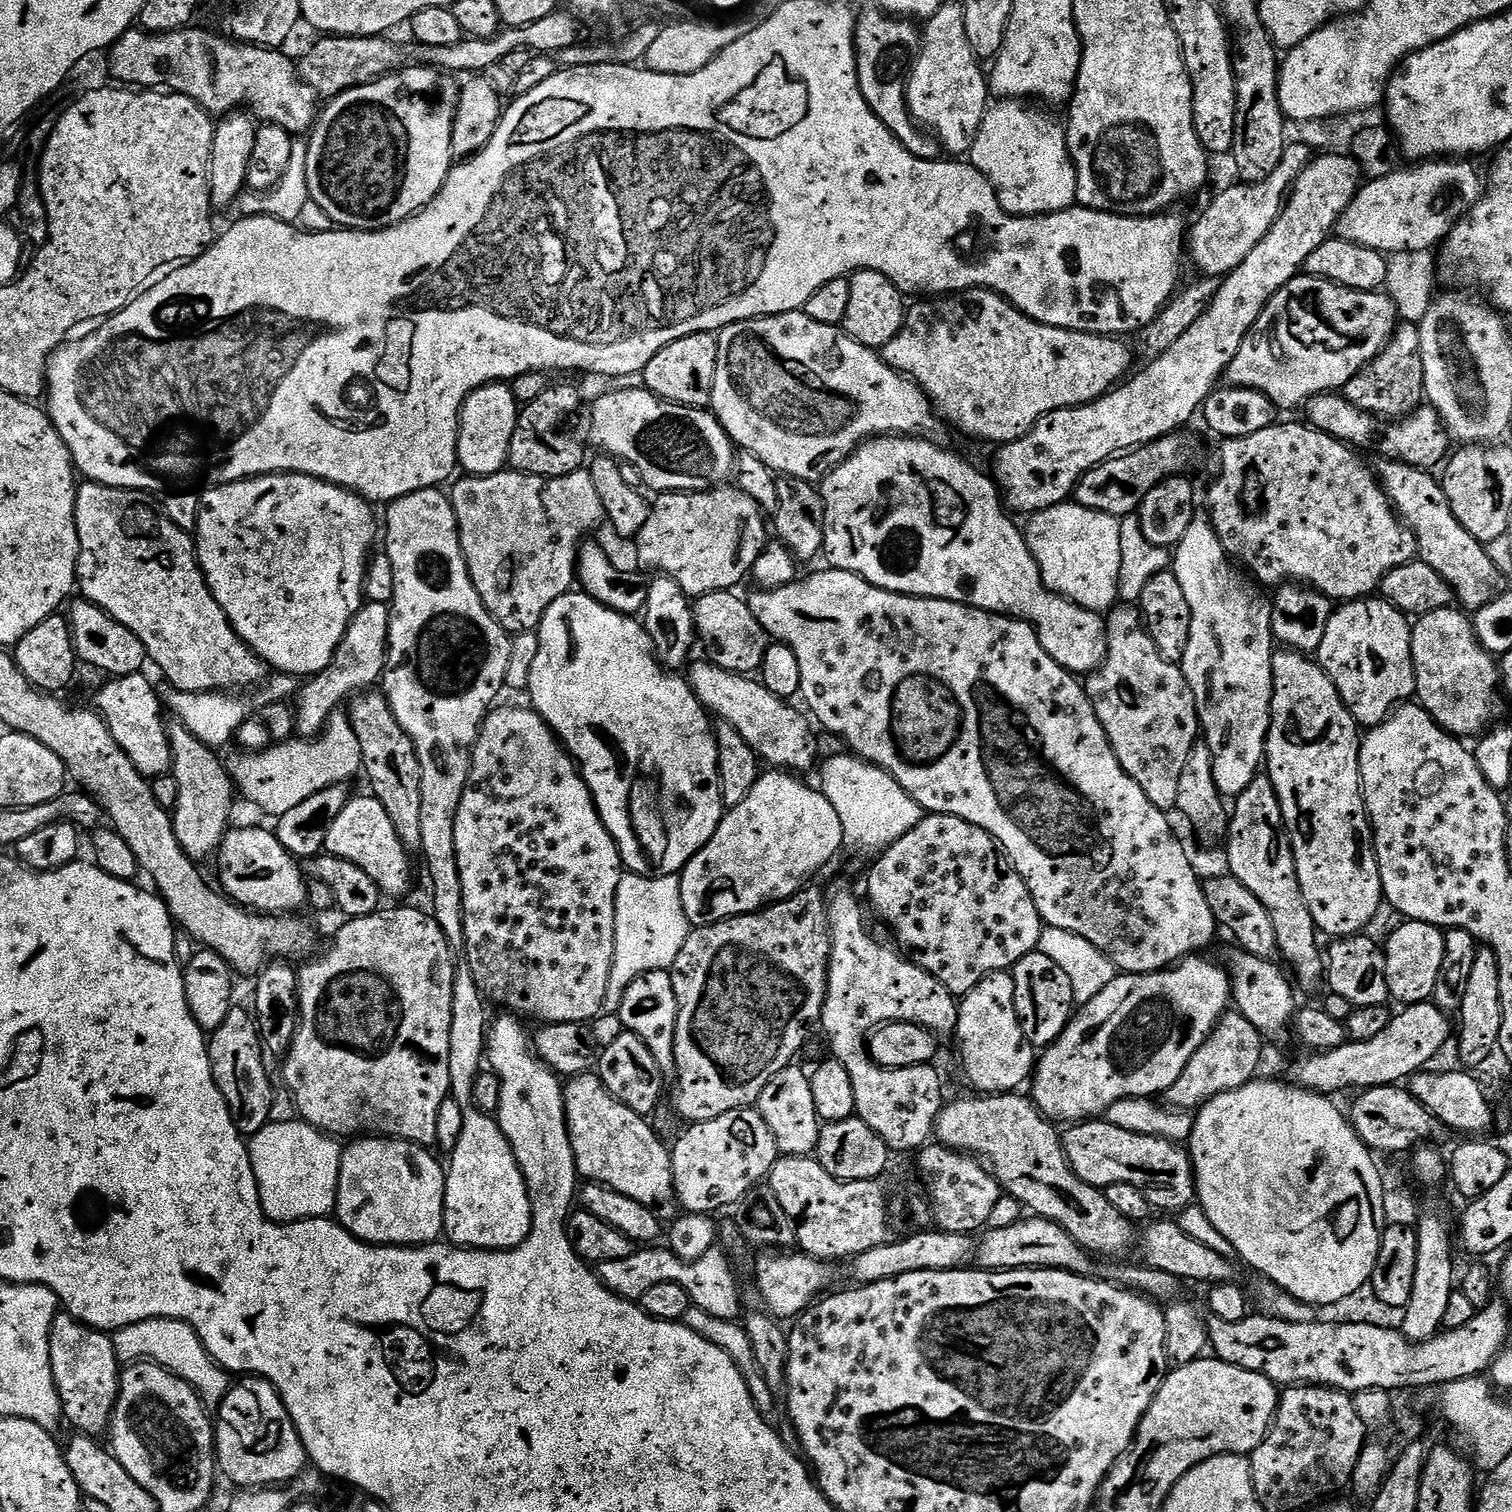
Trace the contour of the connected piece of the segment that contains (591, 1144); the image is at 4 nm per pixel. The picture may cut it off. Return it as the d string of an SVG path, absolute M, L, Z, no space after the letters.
M596 1074L573 1076L564 1084L564 1108L577 1173L585 1181L604 1184L626 1198L634 1198L634 1202L642 1202L642 1206L654 1210L661 1221L675 1220L678 1215L678 1205L671 1176L672 1154L669 1145L664 1145L656 1137L655 1130L648 1125L649 1121L645 1117L634 1114L634 1110L630 1110L622 1102L614 1099L604 1089L604 1083Z

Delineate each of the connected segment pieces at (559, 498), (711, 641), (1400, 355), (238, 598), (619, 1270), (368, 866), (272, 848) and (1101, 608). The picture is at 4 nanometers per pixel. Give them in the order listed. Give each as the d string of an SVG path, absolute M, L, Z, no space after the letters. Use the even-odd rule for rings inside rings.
M505 470L463 478L451 485L450 499L474 590L509 634L539 629L552 603L573 591L583 536L605 519L590 472L528 476Z
M729 590L695 597L692 610L693 620L696 623L696 634L699 643L701 645L704 643L709 648L707 659L711 663L717 664L719 668L727 672L756 674L761 671L763 666L763 658L770 645L770 637L766 634L766 630L762 630L762 626L758 626L758 618L754 618L747 599L743 595L735 596L736 594L735 591Z
M1401 323L1396 331L1392 333L1392 338L1389 340L1388 345L1372 359L1372 363L1367 364L1354 378L1350 378L1350 382L1342 389L1342 395L1351 404L1361 408L1362 411L1369 412L1371 416L1379 416L1381 418L1403 418L1408 413L1415 412L1417 408L1421 407L1425 394L1419 327L1415 323Z
M274 472L271 476L253 476L247 480L235 480L233 484L218 484L209 489L208 493L200 496L200 517L194 539L200 570L204 573L204 581L214 594L218 606L222 606L226 618L232 624L232 629L239 634L242 642L246 642L248 649L260 657L269 669L299 678L313 678L319 675L330 666L351 620L366 603L364 579L368 573L370 557L374 552L372 543L375 540L377 543L378 540L378 520L376 524L376 512L372 509L375 507L348 488L297 472Z
M640 1246L630 1258L618 1258L614 1262L602 1262L598 1265L598 1275L604 1287L623 1300L638 1302L654 1286L662 1282L674 1282L686 1290L695 1307L706 1310L714 1318L736 1320L740 1312L740 1284L736 1281L736 1272L732 1269L729 1253L723 1247L712 1248L702 1258L683 1260L673 1254L666 1246Z
M356 794L351 797L345 809L328 827L324 847L329 856L346 858L346 862L354 862L354 866L362 866L362 870L366 870L366 874L370 874L370 878L378 882L380 891L385 897L404 896L412 888L412 864L408 861L410 853L398 838L394 830L394 822L390 822L390 814L386 814L386 806L382 806L382 802L378 802L371 794L365 796Z
M233 827L220 844L215 864L220 871L223 895L245 910L257 914L296 914L308 903L309 881L297 858L283 848L275 831Z
M1065 502L1035 513L1026 524L1028 549L1040 567L1040 573L1049 592L1073 600L1078 606L1089 608L1101 614L1117 607L1120 591L1118 590L1118 574L1122 570L1122 530L1120 520L1110 514L1102 514L1098 510L1090 510L1075 502Z

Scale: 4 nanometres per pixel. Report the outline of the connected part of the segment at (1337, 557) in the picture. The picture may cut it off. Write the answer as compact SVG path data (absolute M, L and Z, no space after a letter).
M1277 422L1266 430L1258 430L1258 434L1250 434L1246 438L1224 440L1221 445L1220 473L1217 474L1216 481L1213 482L1212 489L1208 492L1208 509L1206 512L1222 542L1224 551L1233 561L1243 565L1261 585L1284 586L1289 582L1295 582L1300 586L1315 588L1316 591L1321 592L1323 596L1328 597L1333 602L1351 602L1371 597L1379 589L1384 576L1390 574L1390 570L1394 570L1403 564L1411 564L1413 560L1417 559L1416 536L1411 528L1396 515L1396 510L1392 507L1392 502L1384 492L1375 471L1371 467L1367 468L1356 457L1359 455L1349 445L1334 439L1330 433L1320 432L1317 428L1304 422L1301 424Z

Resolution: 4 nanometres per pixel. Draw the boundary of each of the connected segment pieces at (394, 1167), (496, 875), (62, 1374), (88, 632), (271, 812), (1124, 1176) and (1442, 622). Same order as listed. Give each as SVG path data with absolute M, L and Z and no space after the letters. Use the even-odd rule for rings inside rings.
M369 1136L356 1138L351 1141L349 1148L345 1147L340 1153L340 1177L338 1178L338 1194L336 1195L335 1219L352 1236L364 1241L366 1244L381 1246L423 1246L441 1239L444 1231L444 1177L446 1175L442 1164L431 1156L427 1147L411 1144L409 1140L393 1140L382 1136Z
M493 707L476 739L472 751L472 769L466 782L466 790L462 794L462 802L458 806L456 825L454 826L454 846L458 850L458 874L462 878L462 906L464 907L464 947L466 963L474 974L474 982L484 995L485 1001L493 1005L501 1004L501 1009L515 1014L517 1017L529 1016L532 1020L540 1020L541 1025L558 1022L574 1022L588 1024L596 1019L604 1007L606 986L610 982L612 963L614 962L614 914L616 913L616 895L618 882L626 874L620 851L602 818L596 809L594 798L580 777L580 770L572 755L564 749L556 733L552 731L541 716L531 707L500 708Z
M58 1314L50 1330L50 1366L62 1402L64 1420L72 1423L77 1433L93 1438L100 1438L103 1432L105 1435L109 1431L112 1411L120 1393L122 1371L121 1361L116 1359L116 1351L112 1345L112 1336L109 1333L100 1332L97 1328L89 1328L88 1325L81 1324L73 1316Z
M76 598L71 604L67 609L66 619L68 625L72 627L72 641L76 647L76 655L83 663L85 660L90 667L97 668L100 672L109 672L107 675L112 678L145 671L144 664L149 663L148 651L131 630L109 618L98 605L90 603L89 600Z
M340 710L332 713L331 721L315 739L292 738L261 752L240 755L227 765L233 785L239 795L241 792L254 807L272 818L279 818L327 787L354 781L362 772L362 746L358 746L354 726Z
M1104 1118L1076 1122L1069 1128L1072 1129L1062 1136L1064 1153L1082 1182L1101 1190L1111 1184L1126 1182L1126 1186L1142 1190L1153 1209L1160 1211L1161 1208L1164 1214L1179 1214L1196 1200L1192 1158L1183 1143L1122 1130L1122 1126L1109 1124Z
M1449 606L1427 612L1412 624L1415 699L1444 731L1457 738L1479 737L1499 725L1503 721L1500 719L1504 716L1506 699L1500 683L1497 657L1480 645L1473 621L1469 617L1467 620L1463 614L1459 607Z

